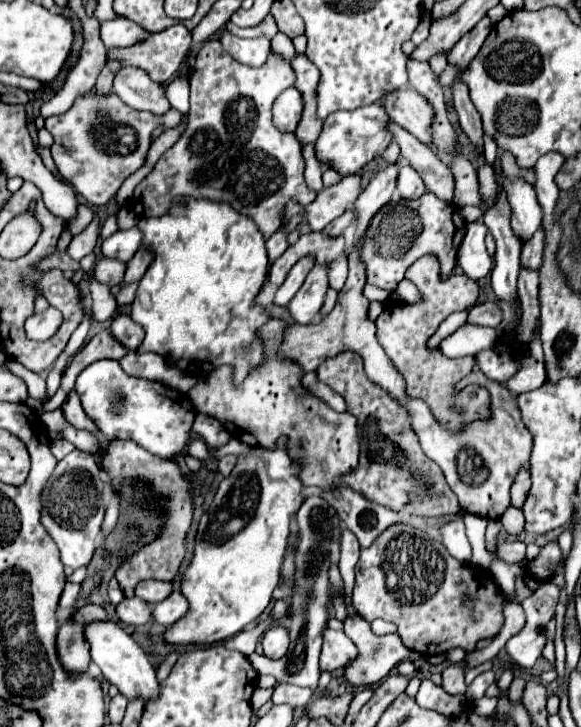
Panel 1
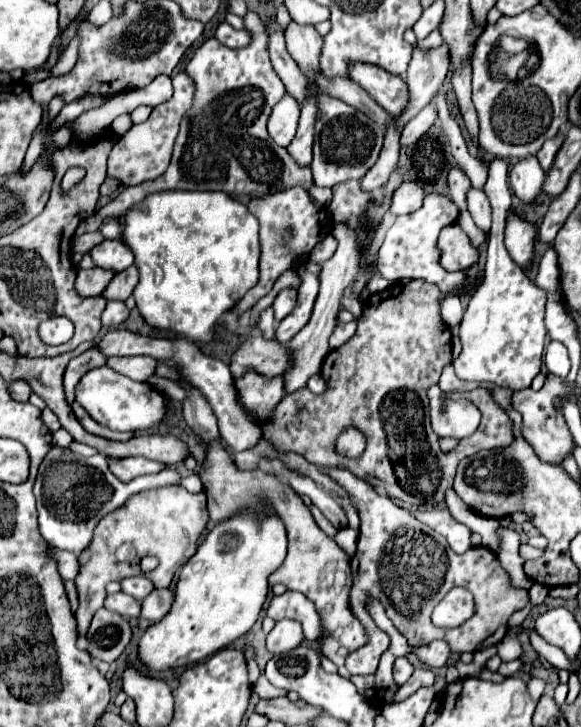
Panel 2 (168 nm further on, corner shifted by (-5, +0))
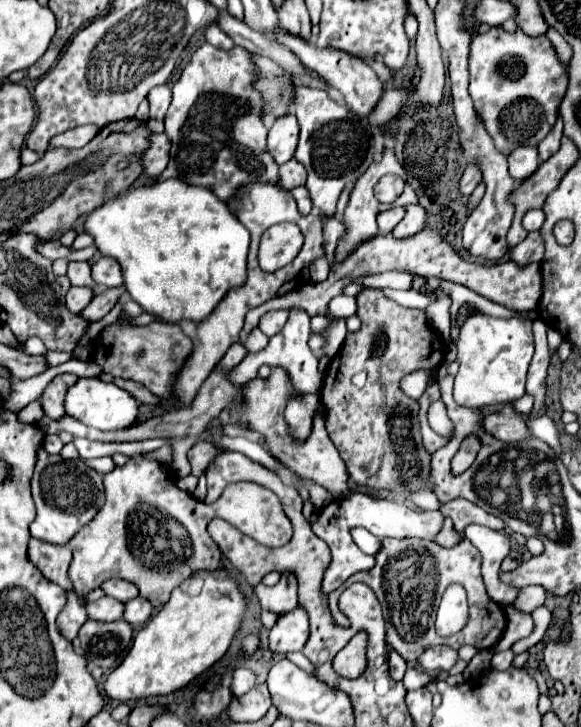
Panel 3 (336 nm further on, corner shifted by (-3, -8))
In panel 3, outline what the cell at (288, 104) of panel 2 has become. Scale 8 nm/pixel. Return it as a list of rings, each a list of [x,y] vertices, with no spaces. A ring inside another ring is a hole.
[[[284,115],[274,121],[268,131],[268,153],[274,157],[278,165],[290,161],[294,157],[298,143],[298,123],[294,115]]]

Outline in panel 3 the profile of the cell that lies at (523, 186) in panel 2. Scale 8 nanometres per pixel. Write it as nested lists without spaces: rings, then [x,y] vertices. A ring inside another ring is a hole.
[[[516,147],[508,155],[510,175],[516,181],[526,179],[528,175],[532,175],[532,171],[536,171],[538,165],[540,165],[540,161],[538,161],[538,149],[536,147]]]

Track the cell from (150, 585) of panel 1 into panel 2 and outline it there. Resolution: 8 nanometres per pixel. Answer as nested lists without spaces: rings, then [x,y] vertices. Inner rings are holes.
[[[130,577],[130,579],[124,579],[120,585],[122,585],[124,593],[132,595],[138,601],[142,601],[146,595],[150,595],[154,591],[154,583],[150,583],[150,579],[146,579],[146,577]]]

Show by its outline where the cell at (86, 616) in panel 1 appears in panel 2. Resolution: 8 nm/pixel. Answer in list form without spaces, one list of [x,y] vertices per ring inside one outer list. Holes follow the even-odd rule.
[[[102,607],[94,613],[88,635],[86,635],[88,643],[90,643],[88,653],[94,659],[112,663],[126,649],[130,635],[132,635],[132,631],[130,631],[128,621],[122,615]]]

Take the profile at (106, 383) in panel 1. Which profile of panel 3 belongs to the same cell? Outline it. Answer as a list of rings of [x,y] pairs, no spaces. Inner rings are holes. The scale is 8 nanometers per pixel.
[[[96,377],[94,379],[78,379],[66,393],[64,409],[66,409],[68,417],[74,417],[84,425],[94,427],[94,429],[102,429],[102,431],[128,427],[134,423],[134,419],[138,415],[138,403],[130,393],[116,387],[114,383],[106,383]]]

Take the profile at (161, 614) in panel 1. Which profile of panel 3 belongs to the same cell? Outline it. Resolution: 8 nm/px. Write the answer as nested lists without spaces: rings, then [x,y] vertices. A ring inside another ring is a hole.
[[[134,597],[130,601],[124,603],[124,619],[130,623],[130,625],[138,625],[142,627],[148,617],[152,615],[152,605],[144,599],[144,597]]]

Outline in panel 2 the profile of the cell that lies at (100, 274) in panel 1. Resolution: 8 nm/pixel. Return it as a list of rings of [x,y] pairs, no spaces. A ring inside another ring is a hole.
[[[96,265],[90,267],[90,269],[78,271],[76,291],[78,291],[78,295],[82,295],[82,297],[102,295],[114,275],[116,275],[116,271],[112,271],[112,269],[102,269],[102,267],[96,267]]]

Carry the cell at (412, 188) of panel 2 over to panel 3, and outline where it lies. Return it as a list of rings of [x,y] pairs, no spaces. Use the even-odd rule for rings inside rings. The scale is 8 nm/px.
[[[404,207],[388,209],[388,211],[380,213],[378,215],[378,233],[390,233],[400,223],[402,217],[404,217]]]

